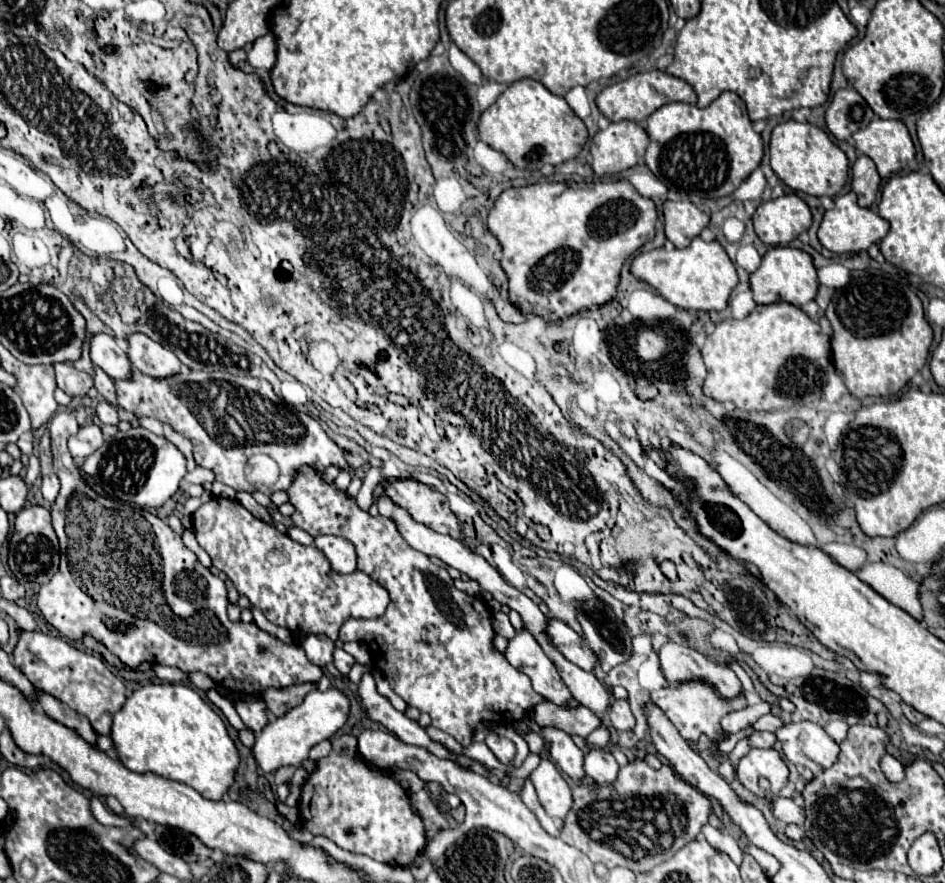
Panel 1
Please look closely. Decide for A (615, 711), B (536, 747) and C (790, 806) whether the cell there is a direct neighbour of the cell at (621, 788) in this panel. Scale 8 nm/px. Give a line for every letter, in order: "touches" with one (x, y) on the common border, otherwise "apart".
A: apart
B: apart
C: apart

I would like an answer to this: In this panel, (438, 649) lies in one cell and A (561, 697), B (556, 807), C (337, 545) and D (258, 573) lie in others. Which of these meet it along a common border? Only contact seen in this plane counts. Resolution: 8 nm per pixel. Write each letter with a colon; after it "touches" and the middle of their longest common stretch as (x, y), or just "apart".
A: touches (524, 674)
B: apart
C: touches (344, 538)
D: touches (368, 618)

